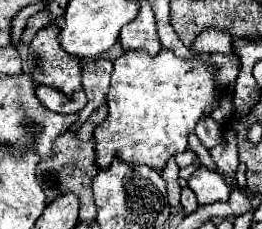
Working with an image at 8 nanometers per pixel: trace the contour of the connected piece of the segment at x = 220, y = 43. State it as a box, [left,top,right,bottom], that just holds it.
[192,27,232,55]

